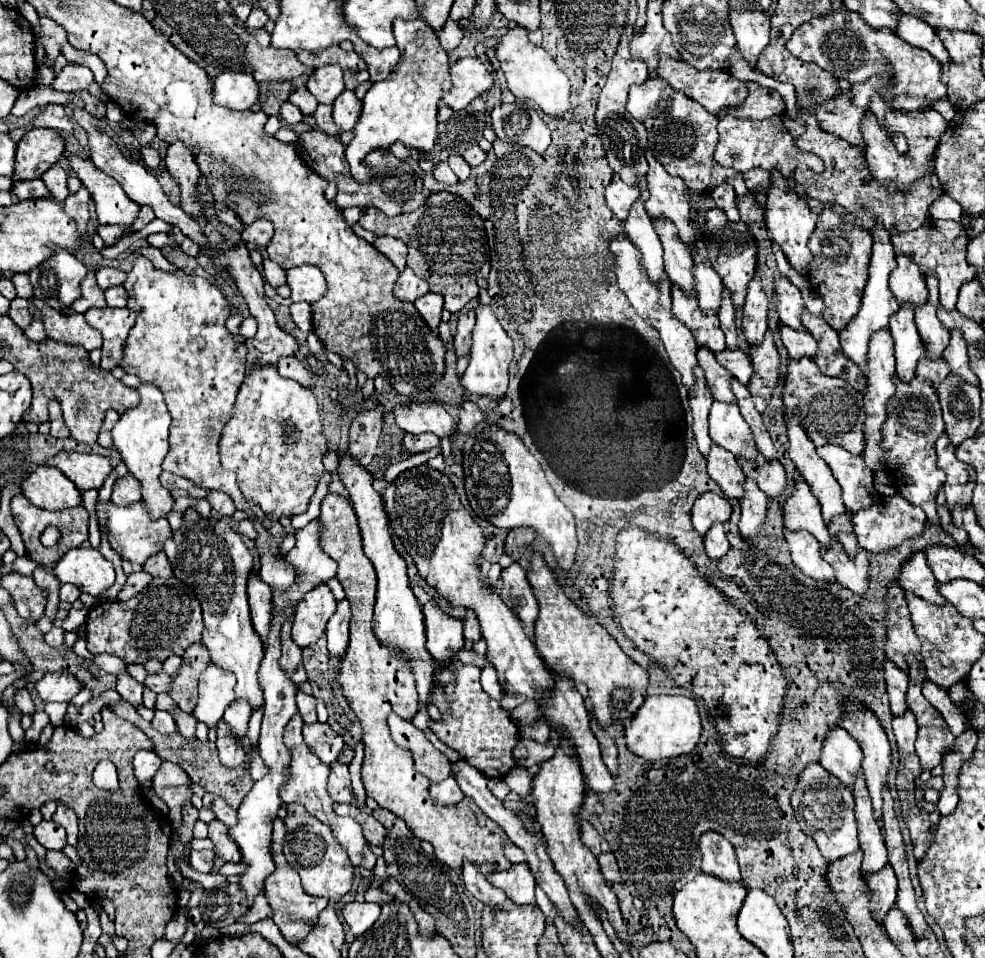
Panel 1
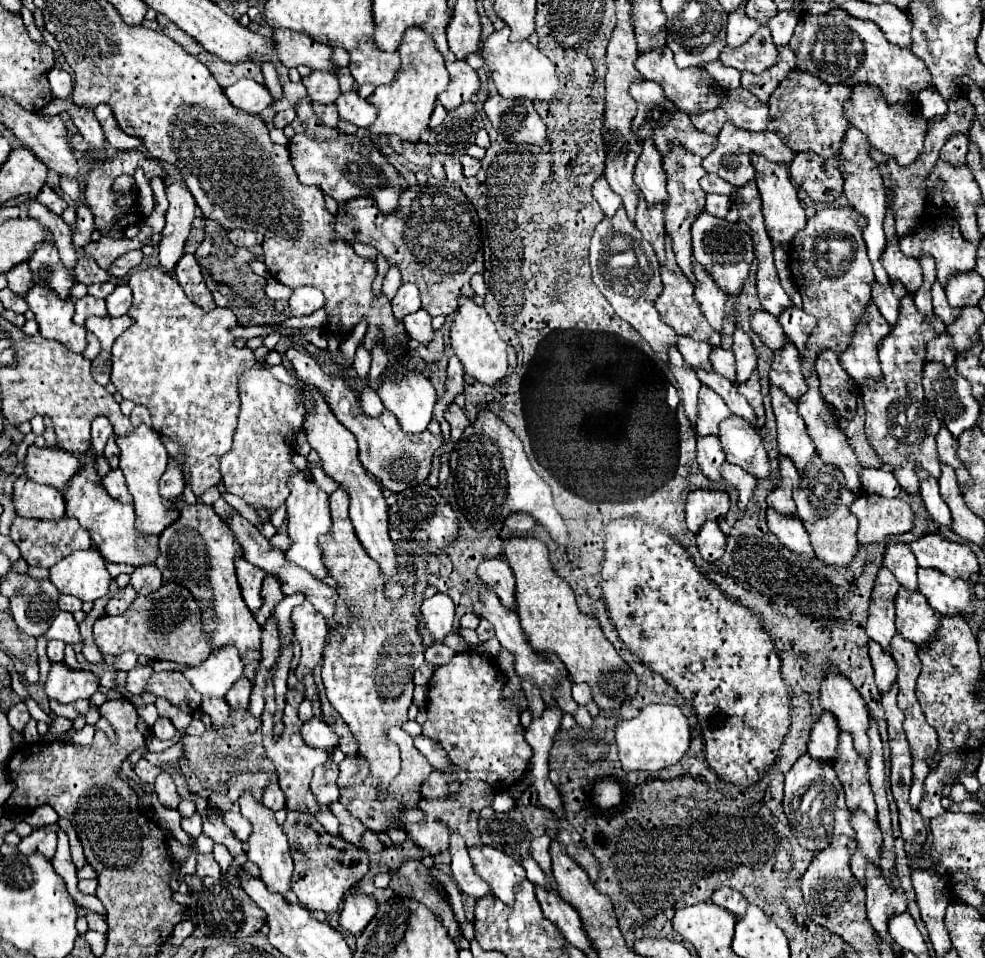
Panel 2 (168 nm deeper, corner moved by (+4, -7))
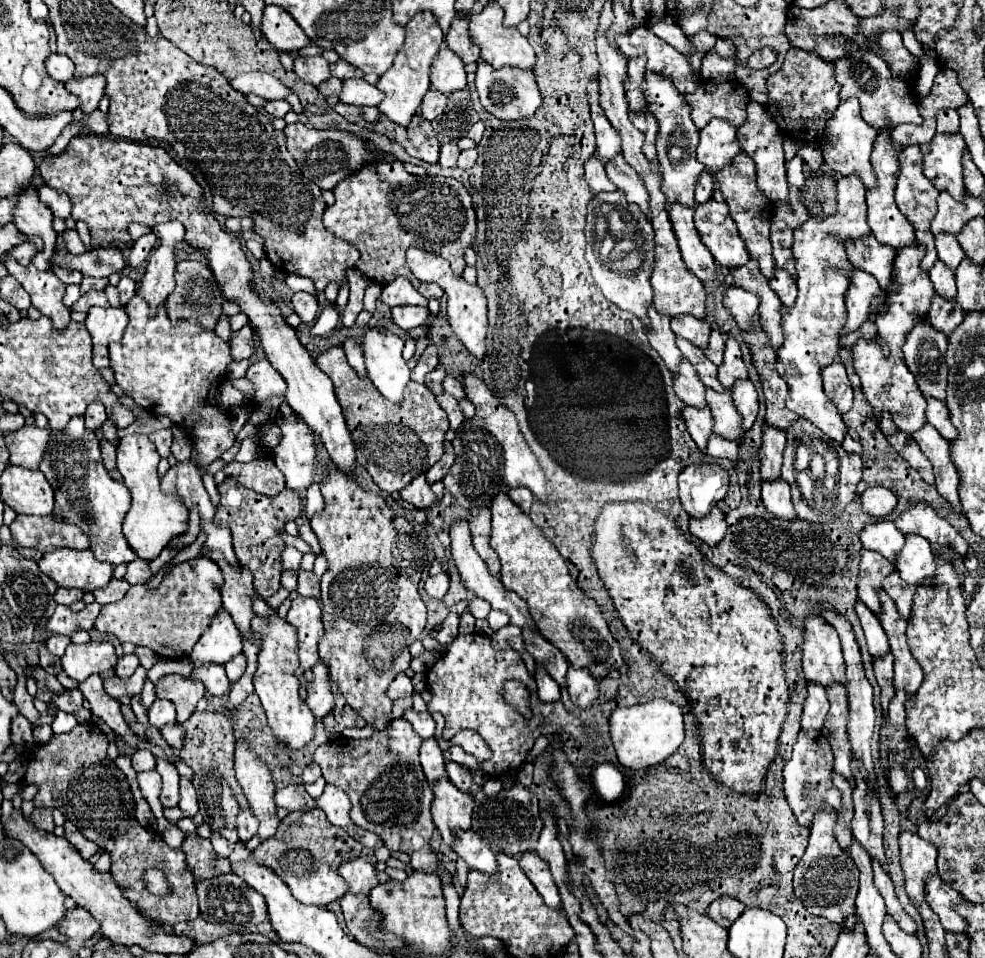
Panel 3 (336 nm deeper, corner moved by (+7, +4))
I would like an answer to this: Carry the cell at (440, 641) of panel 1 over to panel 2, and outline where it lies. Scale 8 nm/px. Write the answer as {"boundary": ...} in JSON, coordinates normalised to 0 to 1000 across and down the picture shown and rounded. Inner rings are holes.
{"boundary":[[[445,618],[439,624],[432,624],[428,628],[428,643],[432,649],[432,656],[439,660],[439,664],[447,670],[455,660],[459,660],[459,647],[461,647],[461,628],[457,622]]]}

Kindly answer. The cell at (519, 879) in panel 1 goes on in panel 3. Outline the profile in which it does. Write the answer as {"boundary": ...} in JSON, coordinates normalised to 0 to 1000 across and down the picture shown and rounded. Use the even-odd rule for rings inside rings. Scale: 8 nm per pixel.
{"boundary":[[[468,867],[464,870],[466,880],[460,884],[460,888],[478,905],[492,913],[505,911],[505,892],[484,874],[480,867]]]}

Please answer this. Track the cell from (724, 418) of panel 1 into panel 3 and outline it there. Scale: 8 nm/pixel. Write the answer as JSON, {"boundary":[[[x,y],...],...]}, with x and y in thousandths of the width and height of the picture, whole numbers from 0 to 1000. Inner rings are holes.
{"boundary":[[[695,375],[691,379],[691,389],[683,398],[683,406],[689,412],[689,416],[695,419],[699,425],[706,425],[706,427],[720,425],[720,421],[716,416],[718,404],[710,396],[708,387],[704,385],[704,381],[699,377],[695,377]]]}

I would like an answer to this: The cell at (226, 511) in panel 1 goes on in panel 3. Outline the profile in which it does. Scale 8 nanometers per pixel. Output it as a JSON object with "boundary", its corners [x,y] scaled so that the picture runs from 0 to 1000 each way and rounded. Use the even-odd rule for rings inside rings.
{"boundary":[[[291,571],[287,573],[285,577],[285,588],[287,588],[287,596],[297,596],[299,600],[304,600],[304,594],[306,594],[306,577],[297,571]]]}

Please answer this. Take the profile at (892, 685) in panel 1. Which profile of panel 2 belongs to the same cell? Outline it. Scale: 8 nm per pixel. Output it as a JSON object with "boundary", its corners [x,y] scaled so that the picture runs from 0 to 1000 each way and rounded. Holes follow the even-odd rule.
{"boundary":[[[881,668],[881,678],[883,678],[883,689],[887,695],[887,706],[889,706],[889,714],[893,718],[893,722],[902,720],[906,716],[906,712],[910,710],[912,697],[906,689],[906,685],[902,681],[897,681],[893,676],[893,672],[889,672],[887,668]]]}

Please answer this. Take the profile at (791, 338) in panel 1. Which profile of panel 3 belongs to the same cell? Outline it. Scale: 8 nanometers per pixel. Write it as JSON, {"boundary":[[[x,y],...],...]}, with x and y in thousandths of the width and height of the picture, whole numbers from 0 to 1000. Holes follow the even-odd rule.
{"boundary":[[[742,300],[736,306],[736,320],[742,325],[742,329],[748,333],[748,339],[756,346],[764,343],[764,333],[766,327],[771,325],[771,314],[769,308],[752,302],[752,300]]]}

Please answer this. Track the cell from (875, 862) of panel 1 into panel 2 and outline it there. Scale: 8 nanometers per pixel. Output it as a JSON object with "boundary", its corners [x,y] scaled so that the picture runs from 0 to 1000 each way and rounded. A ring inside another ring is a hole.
{"boundary":[[[853,764],[853,777],[849,783],[847,804],[859,827],[859,839],[863,846],[875,846],[889,856],[889,837],[881,818],[881,793],[867,781],[865,766]]]}

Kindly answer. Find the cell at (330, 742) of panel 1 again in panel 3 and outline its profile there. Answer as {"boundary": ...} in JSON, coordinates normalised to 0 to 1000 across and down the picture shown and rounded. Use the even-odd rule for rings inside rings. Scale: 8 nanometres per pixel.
{"boundary":[[[318,694],[318,713],[312,715],[312,738],[320,746],[322,753],[328,753],[338,742],[338,723],[334,717],[334,707],[330,703],[330,694]]]}

